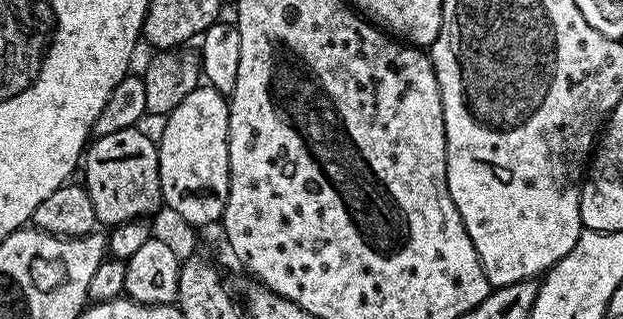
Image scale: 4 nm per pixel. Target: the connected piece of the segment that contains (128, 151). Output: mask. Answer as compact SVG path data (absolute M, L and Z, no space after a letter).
M137 125L118 132L95 137L84 151L84 185L92 196L92 208L96 208L99 223L113 228L125 222L145 219L146 214L163 205L158 167L158 144Z

